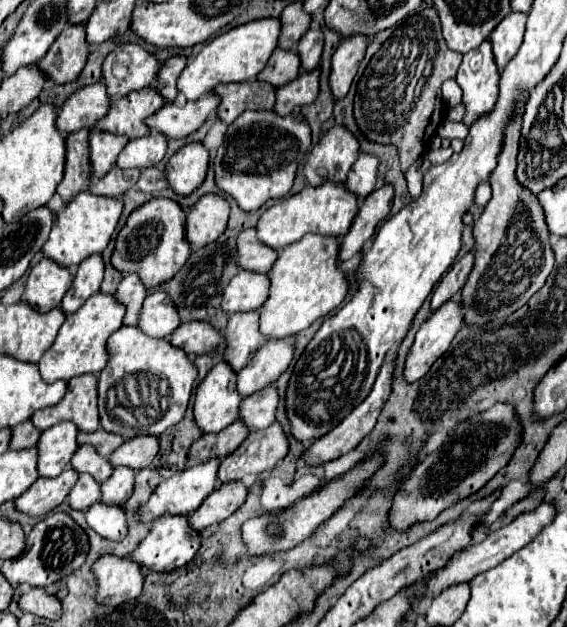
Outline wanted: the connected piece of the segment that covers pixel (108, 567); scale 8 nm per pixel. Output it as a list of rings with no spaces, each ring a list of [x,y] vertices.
[[[106,554],[94,562],[92,570],[98,578],[96,600],[100,604],[118,606],[126,600],[138,598],[144,588],[144,568],[136,566],[130,558]]]

